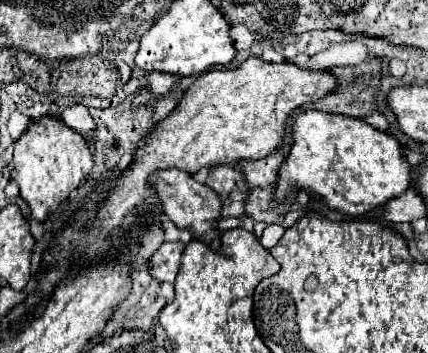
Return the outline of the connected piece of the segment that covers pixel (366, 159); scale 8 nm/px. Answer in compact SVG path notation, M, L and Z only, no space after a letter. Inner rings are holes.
M305 111L293 121L293 147L279 171L277 199L281 201L291 187L307 187L321 195L335 211L349 215L363 215L377 207L387 205L391 199L403 195L411 185L411 165L403 155L403 145L389 133L383 133L359 117L333 115L325 111Z

